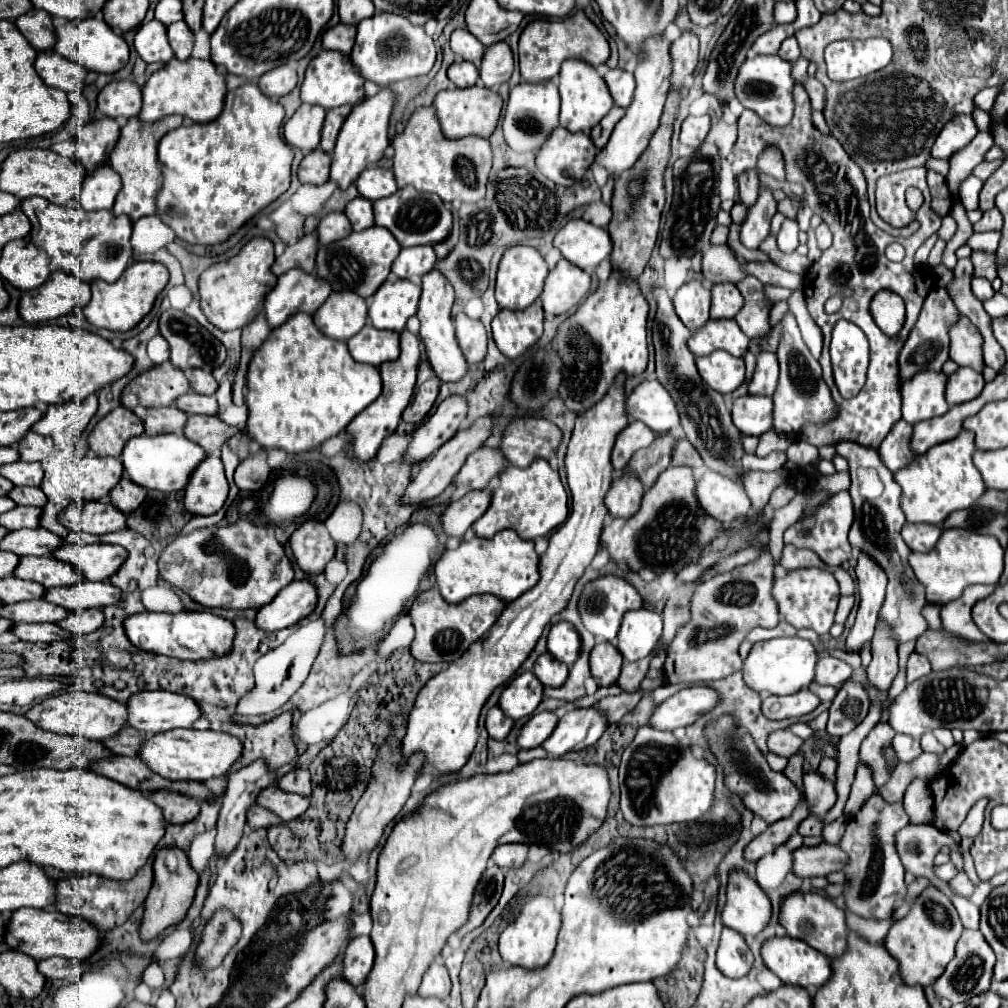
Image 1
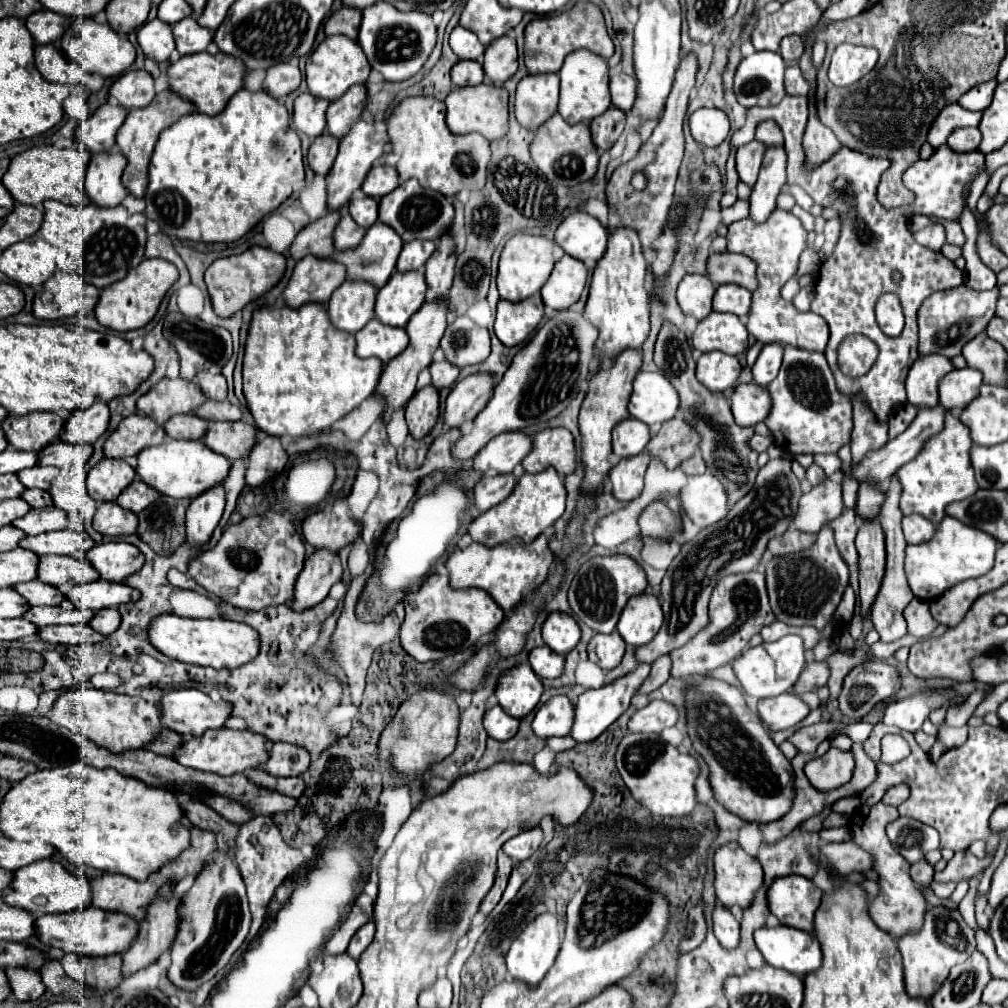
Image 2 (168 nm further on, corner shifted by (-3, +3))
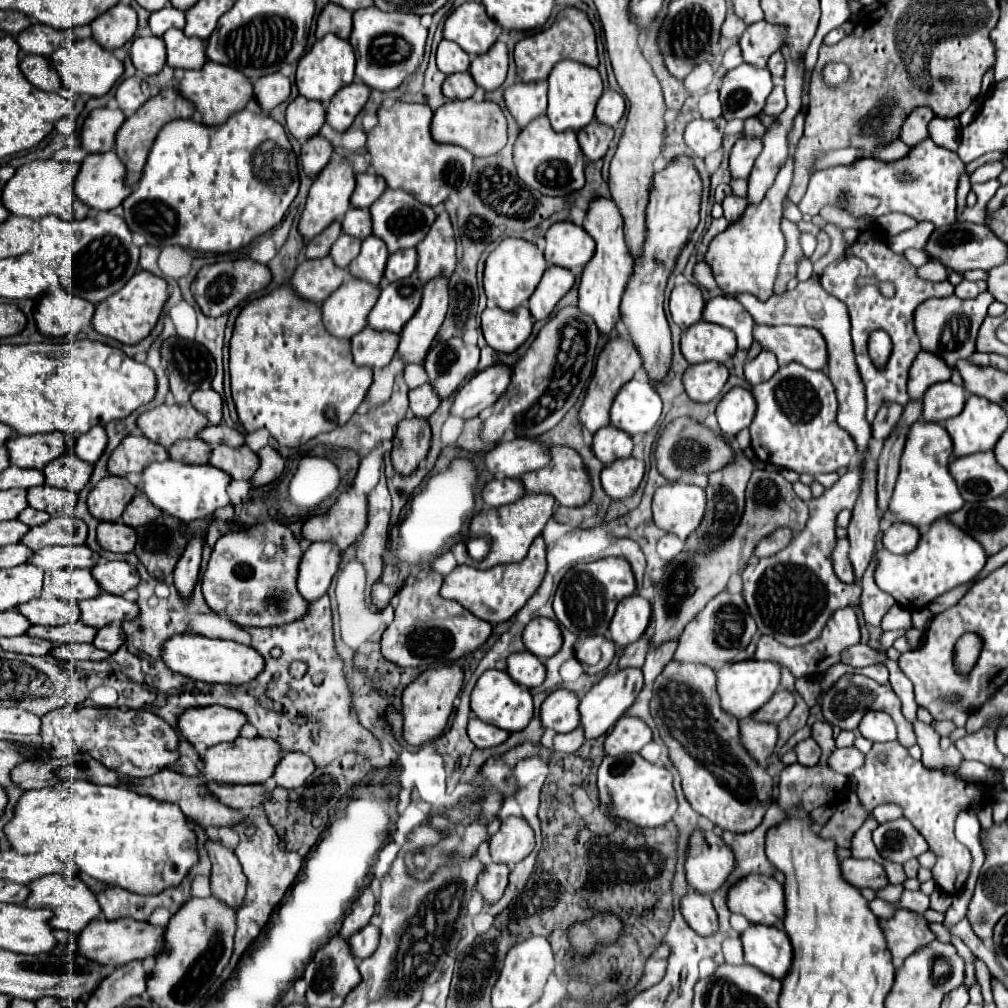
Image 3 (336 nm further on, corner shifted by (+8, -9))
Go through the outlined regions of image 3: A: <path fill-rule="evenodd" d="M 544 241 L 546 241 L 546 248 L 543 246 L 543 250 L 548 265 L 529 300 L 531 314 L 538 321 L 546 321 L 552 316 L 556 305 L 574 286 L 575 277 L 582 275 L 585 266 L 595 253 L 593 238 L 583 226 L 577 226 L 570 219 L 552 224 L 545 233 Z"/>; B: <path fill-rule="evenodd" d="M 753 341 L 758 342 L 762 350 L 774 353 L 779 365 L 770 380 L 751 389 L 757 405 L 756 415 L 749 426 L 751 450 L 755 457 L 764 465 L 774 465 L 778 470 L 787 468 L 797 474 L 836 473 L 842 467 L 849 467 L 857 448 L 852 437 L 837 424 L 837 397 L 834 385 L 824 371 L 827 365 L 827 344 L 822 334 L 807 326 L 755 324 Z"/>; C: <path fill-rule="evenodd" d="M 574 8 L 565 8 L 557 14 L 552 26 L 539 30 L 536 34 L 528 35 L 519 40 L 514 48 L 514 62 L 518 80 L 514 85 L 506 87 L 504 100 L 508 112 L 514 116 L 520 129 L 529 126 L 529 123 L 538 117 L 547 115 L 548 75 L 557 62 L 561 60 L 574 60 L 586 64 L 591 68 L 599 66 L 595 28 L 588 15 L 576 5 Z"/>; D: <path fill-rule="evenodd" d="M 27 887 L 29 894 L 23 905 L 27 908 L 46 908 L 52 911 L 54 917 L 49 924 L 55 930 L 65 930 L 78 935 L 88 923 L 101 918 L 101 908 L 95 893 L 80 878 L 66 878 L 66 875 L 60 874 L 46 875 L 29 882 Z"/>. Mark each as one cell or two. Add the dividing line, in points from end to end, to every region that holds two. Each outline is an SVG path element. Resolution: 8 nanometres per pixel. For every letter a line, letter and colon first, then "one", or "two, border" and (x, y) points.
A: two, border (548, 264), (565, 267), (574, 277)
B: two, border (779, 366), (795, 361), (810, 369), (823, 370)
C: two, border (518, 80), (524, 82), (546, 81)
D: one

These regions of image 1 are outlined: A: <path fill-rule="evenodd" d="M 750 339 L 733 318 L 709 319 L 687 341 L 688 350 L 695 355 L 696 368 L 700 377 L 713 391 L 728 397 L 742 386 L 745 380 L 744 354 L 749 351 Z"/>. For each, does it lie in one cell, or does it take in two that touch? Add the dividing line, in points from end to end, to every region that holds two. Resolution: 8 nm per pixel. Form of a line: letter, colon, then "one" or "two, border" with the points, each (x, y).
A: two, border (695, 358), (717, 349), (726, 350), (742, 358)

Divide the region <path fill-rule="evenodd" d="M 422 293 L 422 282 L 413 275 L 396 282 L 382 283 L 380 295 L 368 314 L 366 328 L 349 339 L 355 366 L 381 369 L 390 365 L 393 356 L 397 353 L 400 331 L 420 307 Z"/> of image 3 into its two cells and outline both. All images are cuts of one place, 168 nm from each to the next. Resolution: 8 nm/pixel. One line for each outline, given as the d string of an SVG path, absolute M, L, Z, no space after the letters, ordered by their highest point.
M413 275L382 283L380 295L368 314L367 325L374 330L399 335L404 324L420 307L422 293L422 282Z
M366 326L349 339L355 366L381 369L390 365L397 353L400 336Z

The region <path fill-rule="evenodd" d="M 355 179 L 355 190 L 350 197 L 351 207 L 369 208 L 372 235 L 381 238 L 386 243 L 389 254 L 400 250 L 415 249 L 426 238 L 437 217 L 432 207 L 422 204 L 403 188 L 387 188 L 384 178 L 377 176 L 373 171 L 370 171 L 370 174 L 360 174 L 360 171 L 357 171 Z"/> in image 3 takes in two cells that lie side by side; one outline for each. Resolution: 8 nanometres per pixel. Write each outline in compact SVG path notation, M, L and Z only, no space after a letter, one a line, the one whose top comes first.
M370 171L370 174L355 173L355 190L350 197L350 204L353 208L369 208L374 202L385 193L387 184L382 176Z
M387 188L381 198L369 207L372 221L372 235L381 238L388 249L389 254L400 250L415 249L426 235L430 227L436 221L437 215L433 208L422 204L412 194L405 192L403 188Z

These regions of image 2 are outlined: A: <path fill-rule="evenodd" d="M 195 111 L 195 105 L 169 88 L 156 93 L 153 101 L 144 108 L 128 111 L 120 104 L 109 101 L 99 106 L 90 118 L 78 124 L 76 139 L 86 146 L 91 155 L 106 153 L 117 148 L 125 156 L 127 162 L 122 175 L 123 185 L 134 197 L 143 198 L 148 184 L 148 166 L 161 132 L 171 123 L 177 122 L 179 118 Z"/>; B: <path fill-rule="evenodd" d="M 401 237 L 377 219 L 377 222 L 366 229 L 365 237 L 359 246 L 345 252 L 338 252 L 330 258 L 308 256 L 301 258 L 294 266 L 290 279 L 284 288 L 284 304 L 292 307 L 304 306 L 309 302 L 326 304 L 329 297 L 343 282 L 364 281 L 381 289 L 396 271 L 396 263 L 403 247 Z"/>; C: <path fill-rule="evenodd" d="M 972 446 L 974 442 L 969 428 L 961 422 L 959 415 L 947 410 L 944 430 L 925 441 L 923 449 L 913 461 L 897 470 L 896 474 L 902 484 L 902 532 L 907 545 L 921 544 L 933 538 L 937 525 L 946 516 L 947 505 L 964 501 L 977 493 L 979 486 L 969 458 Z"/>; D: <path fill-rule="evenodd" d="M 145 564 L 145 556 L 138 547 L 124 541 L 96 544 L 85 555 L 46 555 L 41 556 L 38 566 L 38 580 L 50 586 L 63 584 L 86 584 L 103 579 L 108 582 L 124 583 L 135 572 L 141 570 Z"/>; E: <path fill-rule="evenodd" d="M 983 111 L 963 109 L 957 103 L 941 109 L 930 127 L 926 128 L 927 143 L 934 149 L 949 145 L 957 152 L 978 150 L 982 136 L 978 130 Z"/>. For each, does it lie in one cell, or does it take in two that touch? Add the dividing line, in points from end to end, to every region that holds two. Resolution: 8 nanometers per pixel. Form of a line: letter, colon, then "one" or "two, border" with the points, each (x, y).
A: two, border (128, 111), (122, 124), (116, 131), (116, 147)
B: two, border (332, 258), (345, 266), (345, 277), (347, 279)
C: two, border (904, 516), (909, 513), (918, 513), (936, 526)
D: two, border (84, 555), (88, 558), (100, 578)
E: two, border (977, 127), (958, 126), (948, 136), (946, 144)

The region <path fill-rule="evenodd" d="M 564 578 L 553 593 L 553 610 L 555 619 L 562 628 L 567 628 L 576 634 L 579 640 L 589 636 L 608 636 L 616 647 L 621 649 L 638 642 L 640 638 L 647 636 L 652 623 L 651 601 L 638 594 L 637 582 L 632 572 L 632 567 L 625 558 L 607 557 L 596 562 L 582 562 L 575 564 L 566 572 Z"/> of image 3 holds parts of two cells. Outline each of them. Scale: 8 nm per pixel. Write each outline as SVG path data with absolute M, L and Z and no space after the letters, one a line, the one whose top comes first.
M607 557L596 560L596 562L582 562L575 564L565 575L555 589L555 593L553 593L553 610L557 623L562 628L567 628L567 630L576 634L579 640L586 639L589 636L608 636L610 621L615 614L618 602L638 593L632 567L625 558Z
M638 593L618 602L608 637L621 649L647 636L652 623L651 601Z

